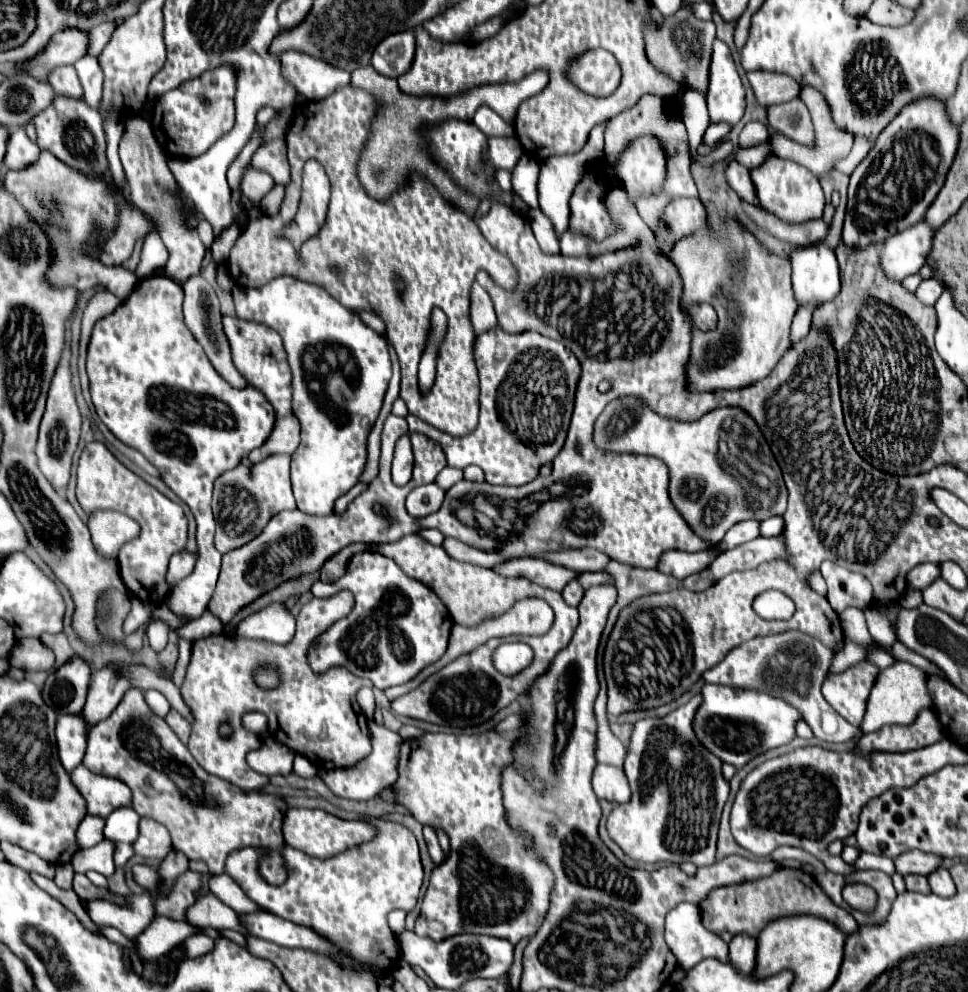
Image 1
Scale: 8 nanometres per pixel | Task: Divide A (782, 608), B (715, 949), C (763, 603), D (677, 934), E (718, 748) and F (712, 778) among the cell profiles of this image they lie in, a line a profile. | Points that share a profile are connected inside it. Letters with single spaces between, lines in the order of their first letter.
A C
B D
E
F

